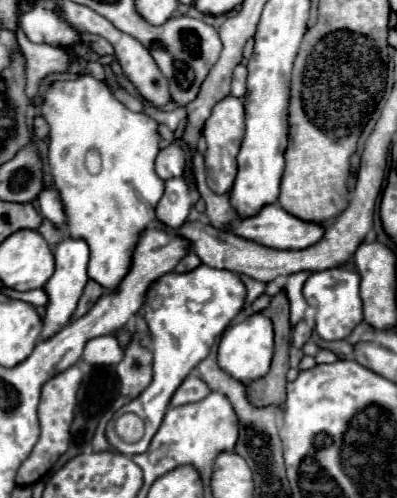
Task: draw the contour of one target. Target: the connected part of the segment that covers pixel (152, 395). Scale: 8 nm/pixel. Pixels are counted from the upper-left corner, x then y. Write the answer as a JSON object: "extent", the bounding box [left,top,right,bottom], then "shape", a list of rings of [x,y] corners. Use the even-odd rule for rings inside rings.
{"extent":[106,264,246,456],"shape":[[[200,264],[194,272],[184,272],[184,274],[170,272],[162,276],[158,282],[154,282],[154,286],[148,290],[146,304],[142,308],[154,342],[154,380],[136,400],[116,410],[114,418],[108,422],[106,438],[112,450],[126,456],[144,454],[148,450],[148,444],[156,434],[156,430],[160,428],[160,422],[168,410],[170,398],[184,382],[184,378],[190,374],[190,370],[196,368],[208,356],[212,344],[224,332],[224,328],[240,314],[240,310],[244,308],[244,298],[246,298],[246,286],[238,274],[230,270],[216,270],[206,264]],[[124,412],[138,414],[146,424],[146,432],[142,440],[138,440],[136,444],[122,442],[114,432],[114,422]]]}

